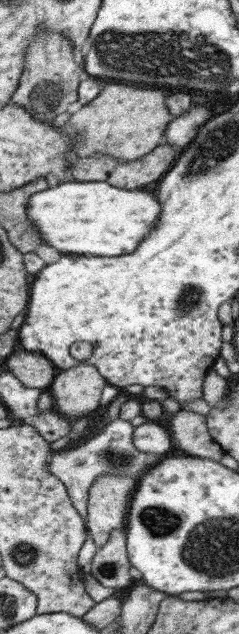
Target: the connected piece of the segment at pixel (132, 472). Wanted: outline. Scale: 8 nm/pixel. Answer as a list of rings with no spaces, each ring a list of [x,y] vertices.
[[[120,417],[114,418],[108,421],[100,434],[96,434],[70,449],[54,451],[49,458],[48,468],[50,474],[57,476],[58,480],[62,481],[73,507],[82,517],[85,539],[77,554],[77,565],[83,574],[90,574],[91,560],[97,549],[87,529],[86,501],[87,492],[92,481],[98,475],[129,476],[137,479],[147,468],[155,465],[162,458],[162,456],[146,454],[136,450],[131,439],[132,429],[133,426],[129,421],[122,420]]]

